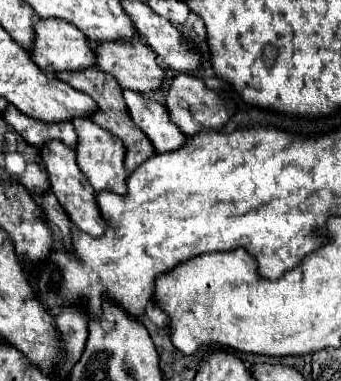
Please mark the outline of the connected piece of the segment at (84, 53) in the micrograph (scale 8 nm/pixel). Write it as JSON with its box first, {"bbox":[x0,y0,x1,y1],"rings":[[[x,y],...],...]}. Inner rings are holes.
{"bbox":[32,19,96,73],"rings":[[[46,19],[38,21],[36,27],[36,39],[34,39],[34,49],[32,49],[32,59],[38,63],[38,67],[44,73],[62,73],[62,71],[82,71],[96,67],[96,53],[92,45],[88,43],[86,35],[78,31],[72,23],[62,23],[60,19]]]}

